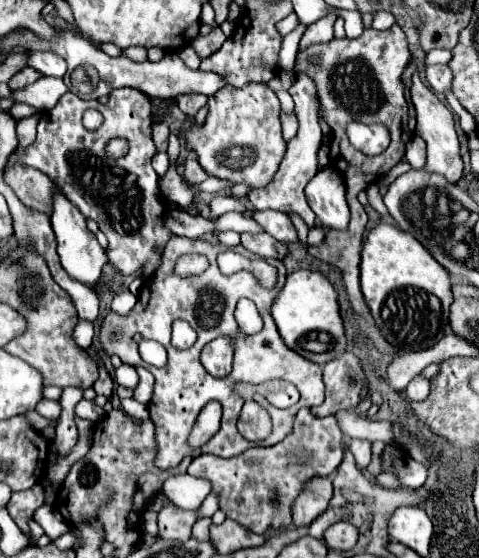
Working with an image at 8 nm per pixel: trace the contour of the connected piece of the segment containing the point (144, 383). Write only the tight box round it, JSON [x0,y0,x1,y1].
[134,366,154,404]

